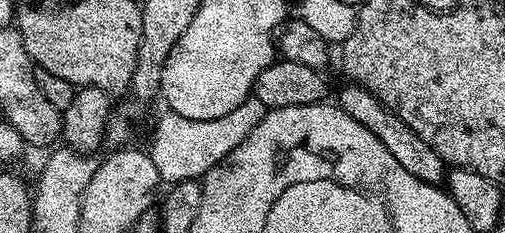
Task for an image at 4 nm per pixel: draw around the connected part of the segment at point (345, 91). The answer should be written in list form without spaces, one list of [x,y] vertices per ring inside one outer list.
[[[347,82],[345,86],[338,91],[336,106],[348,113],[352,121],[360,121],[360,125],[364,125],[364,129],[368,129],[368,133],[372,133],[372,137],[376,137],[376,141],[380,141],[380,145],[384,145],[384,149],[388,149],[388,153],[392,153],[392,157],[396,157],[396,161],[400,161],[400,165],[408,169],[408,173],[420,177],[420,181],[435,185],[447,178],[448,165],[442,160],[440,153],[436,153],[436,149],[432,149],[432,145],[428,145],[424,137],[420,137],[420,133],[412,133],[412,129],[408,129],[408,125],[404,125],[404,121],[400,121],[396,113],[389,111],[375,95],[359,87],[357,83]]]

